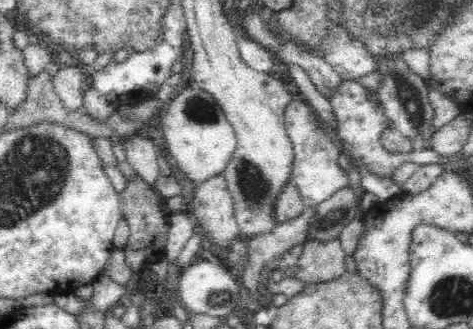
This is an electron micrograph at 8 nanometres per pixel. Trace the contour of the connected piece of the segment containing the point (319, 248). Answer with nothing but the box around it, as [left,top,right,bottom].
[294,239,345,284]

